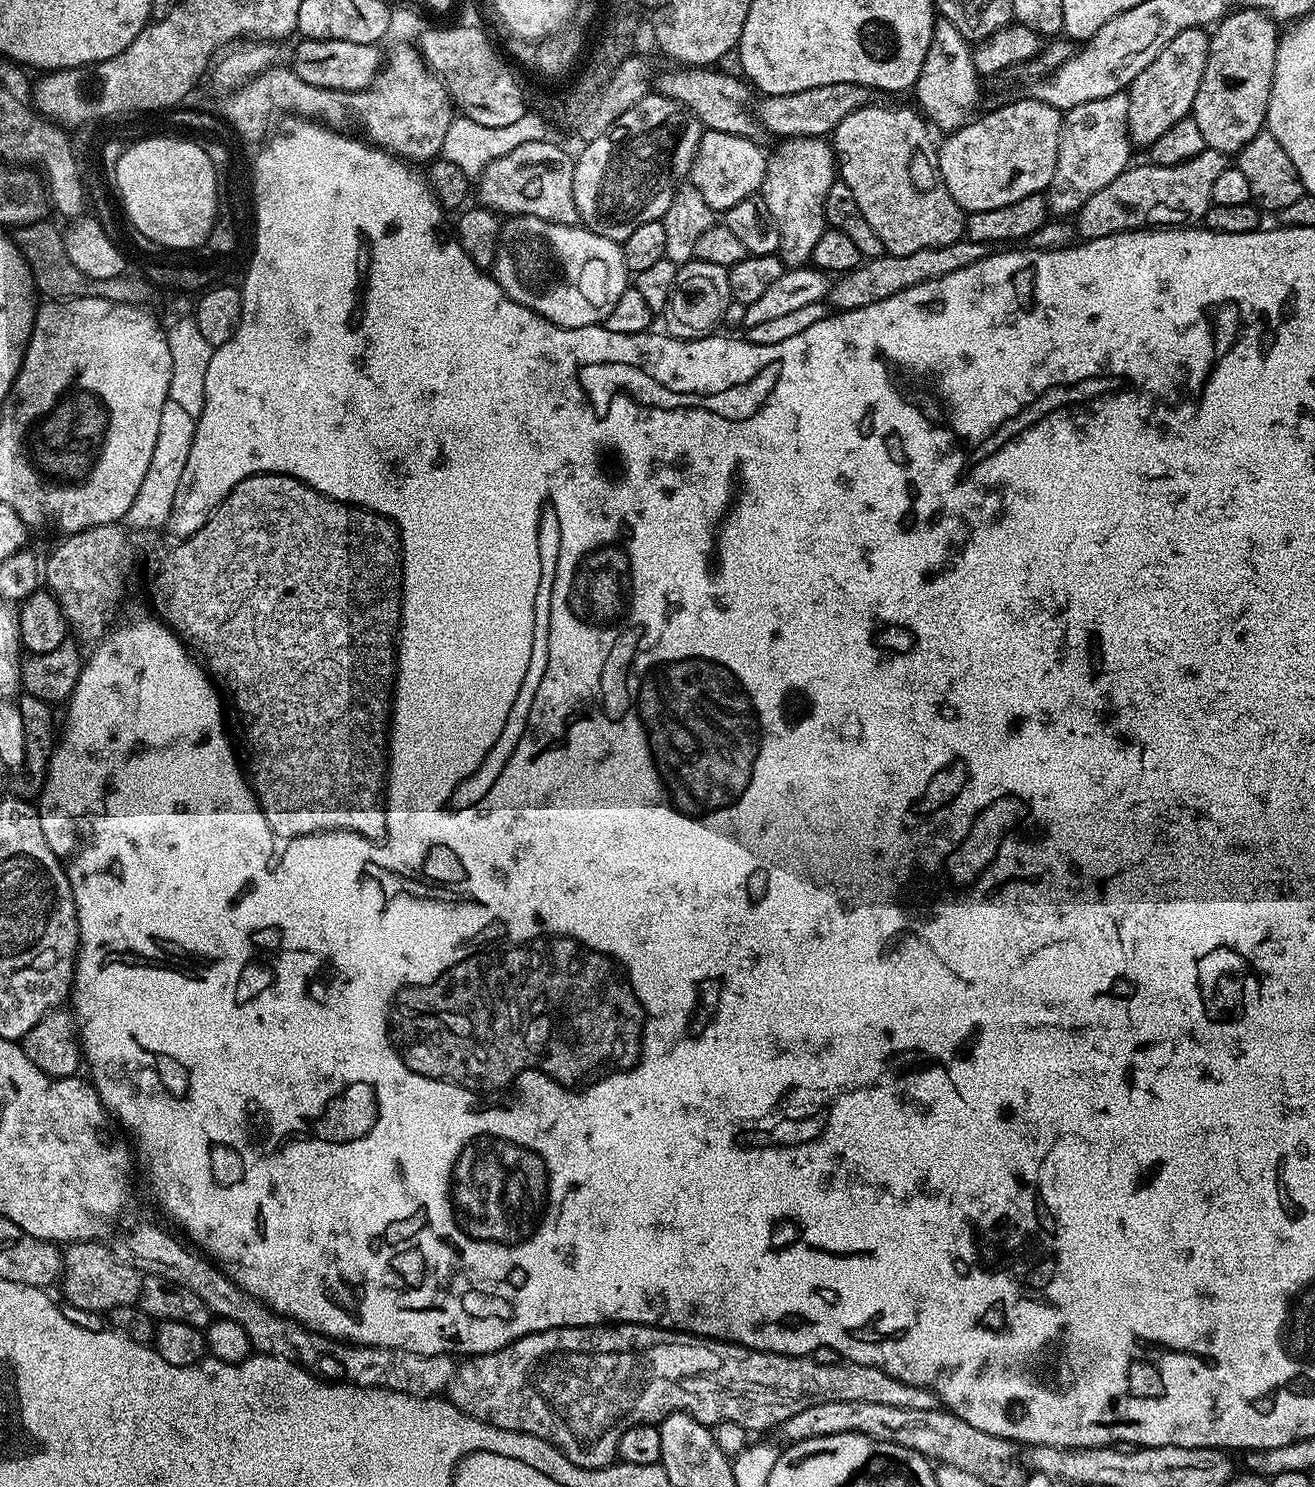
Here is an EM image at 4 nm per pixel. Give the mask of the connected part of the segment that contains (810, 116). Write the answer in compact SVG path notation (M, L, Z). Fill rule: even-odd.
M831 84L814 86L814 90L802 90L798 94L764 96L758 104L761 125L774 132L778 138L794 136L827 137L835 132L838 122L854 110L864 107L870 100L869 89L861 84Z

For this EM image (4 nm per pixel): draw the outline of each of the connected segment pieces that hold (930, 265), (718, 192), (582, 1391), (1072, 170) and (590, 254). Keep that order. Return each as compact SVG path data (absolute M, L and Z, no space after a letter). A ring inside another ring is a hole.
M967 238L955 240L950 246L938 246L926 250L914 250L914 254L894 256L885 254L871 257L867 262L852 272L843 273L840 280L831 285L826 297L833 309L841 312L858 310L862 306L874 306L874 302L886 302L886 298L894 298L902 290L910 286L918 286L922 282L930 282L942 278L946 274L954 274L954 270L962 270L983 259L986 255L985 245Z
M705 131L690 169L690 183L706 198L713 213L723 214L738 202L753 199L763 189L768 156L757 141L738 134Z
M605 1324L590 1328L555 1328L545 1332L535 1332L523 1336L499 1348L496 1352L488 1352L485 1356L474 1356L465 1359L456 1369L451 1384L446 1389L447 1399L453 1406L462 1410L483 1424L493 1424L496 1428L505 1428L511 1432L525 1432L539 1440L550 1442L570 1462L583 1468L606 1468L617 1459L619 1440L631 1427L639 1424L659 1425L670 1414L688 1412L698 1422L715 1426L721 1422L736 1422L746 1428L749 1433L764 1432L767 1428L779 1429L786 1418L794 1418L806 1406L814 1406L818 1402L878 1402L881 1406L902 1406L906 1410L930 1410L937 1407L938 1397L929 1388L914 1386L878 1370L874 1366L862 1366L851 1362L836 1362L840 1364L823 1364L812 1356L783 1356L777 1352L759 1352L753 1348L743 1348L741 1344L729 1344L726 1340L710 1340L702 1336L693 1336L691 1332L673 1332L670 1328L653 1328L650 1324Z
M1127 91L1114 94L1110 98L1098 98L1094 102L1082 102L1082 106L1074 106L1063 113L1064 127L1060 130L1058 142L1058 166L1054 170L1054 178L1046 189L1048 207L1053 213L1069 212L1075 214L1086 202L1086 198L1098 194L1102 186L1110 186L1118 174L1129 167L1134 145L1128 132L1128 94Z
M513 216L507 221L500 233L500 248L496 252L496 261L492 263L490 275L511 300L563 328L603 325L617 305L618 298L622 298L622 294L630 286L624 249L617 241L602 238L583 226L555 224L537 216Z

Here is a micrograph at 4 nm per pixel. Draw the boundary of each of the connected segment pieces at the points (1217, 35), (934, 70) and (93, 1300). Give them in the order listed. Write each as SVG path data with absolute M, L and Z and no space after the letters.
M1253 8L1229 11L1211 29L1206 70L1190 113L1190 119L1198 122L1207 147L1225 154L1239 153L1265 127L1277 43L1276 21L1269 13Z
M943 18L937 19L936 29L930 38L930 50L926 50L926 62L922 62L922 70L916 79L914 95L916 95L917 100L915 103L925 121L933 129L941 128L941 133L957 132L963 124L968 123L977 115L976 103L980 100L982 77L980 71L974 66L973 51L973 45L966 38L962 38L960 28L954 26L954 22Z
M81 1242L70 1244L63 1249L64 1300L78 1306L82 1310L99 1312L101 1314L115 1313L117 1310L127 1310L139 1301L145 1287L145 1277L131 1264L125 1262L119 1255L107 1252L100 1242Z

